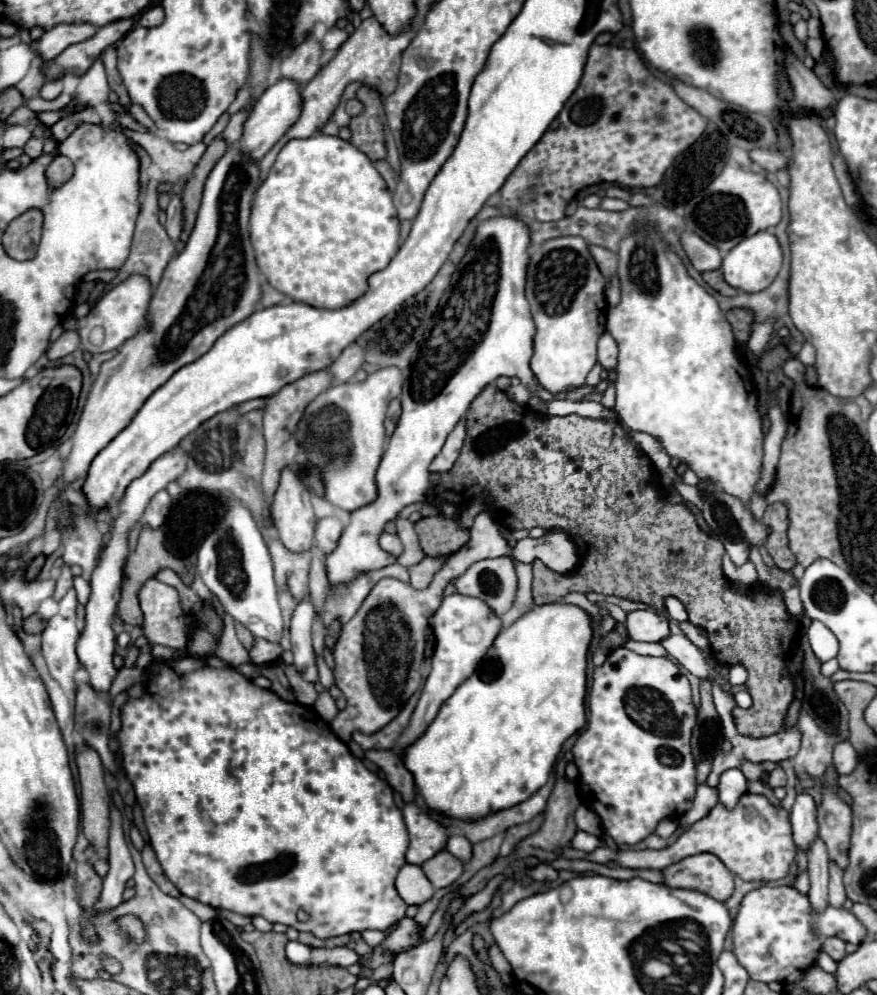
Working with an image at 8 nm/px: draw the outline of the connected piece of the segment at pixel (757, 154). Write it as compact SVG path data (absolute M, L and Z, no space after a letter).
M753 150L751 152L751 160L755 164L759 164L763 170L767 172L779 172L787 168L787 154L779 152L779 150Z

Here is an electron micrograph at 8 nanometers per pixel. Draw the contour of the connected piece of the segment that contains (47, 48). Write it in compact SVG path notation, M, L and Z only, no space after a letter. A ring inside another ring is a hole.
M61 24L61 26L55 26L53 30L47 30L41 36L41 40L31 42L31 50L41 54L47 64L53 58L57 58L67 46L85 42L95 32L97 32L97 28L93 24Z

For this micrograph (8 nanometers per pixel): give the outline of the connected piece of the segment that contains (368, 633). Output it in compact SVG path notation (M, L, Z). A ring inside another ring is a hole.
M481 512L479 518L475 518L469 542L461 550L457 550L453 558L447 558L447 564L435 574L431 586L427 586L425 590L415 590L411 584L405 584L401 580L379 580L361 604L359 612L343 626L341 638L335 644L333 652L335 684L345 694L347 708L335 716L335 720L331 722L331 730L343 742L349 742L355 730L363 734L375 734L377 730L387 726L399 714L403 704L419 690L419 666L425 648L425 628L429 626L429 618L435 614L443 600L443 588L451 580L461 576L473 562L497 556L513 556L517 562L533 562L535 558L539 558L545 562L545 566L559 574L571 572L579 560L573 542L561 530L547 532L537 540L523 538L515 546L509 546L493 516L489 512Z

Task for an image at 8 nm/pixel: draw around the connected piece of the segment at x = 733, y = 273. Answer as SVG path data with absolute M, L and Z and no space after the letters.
M763 230L745 238L733 250L729 250L727 256L723 258L721 270L723 270L725 282L731 284L733 288L739 288L743 292L759 292L773 282L773 278L777 276L781 268L781 262L783 262L783 254L781 254L781 246L775 234L769 230Z

